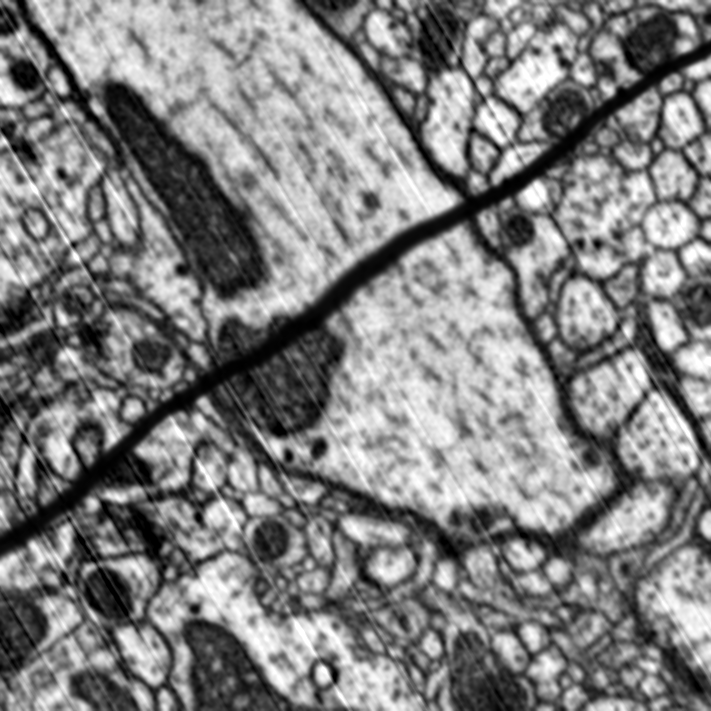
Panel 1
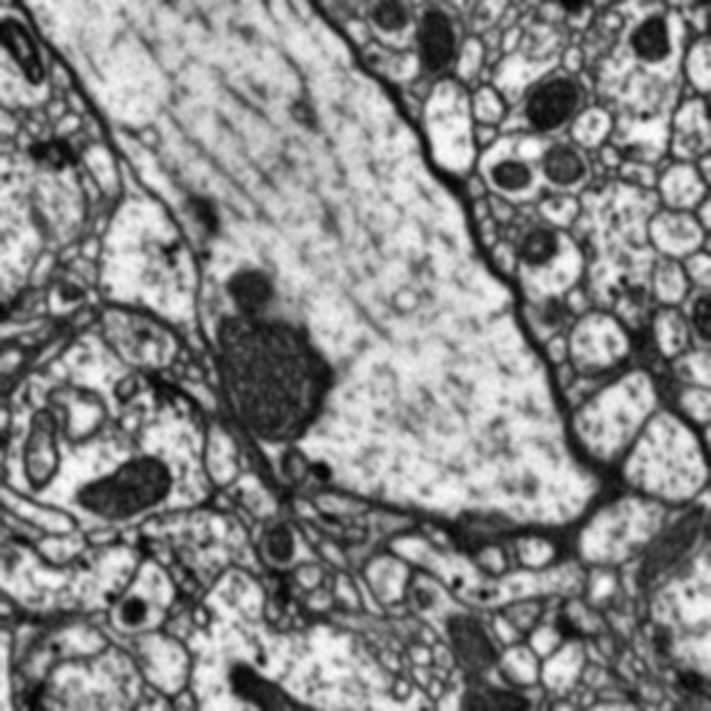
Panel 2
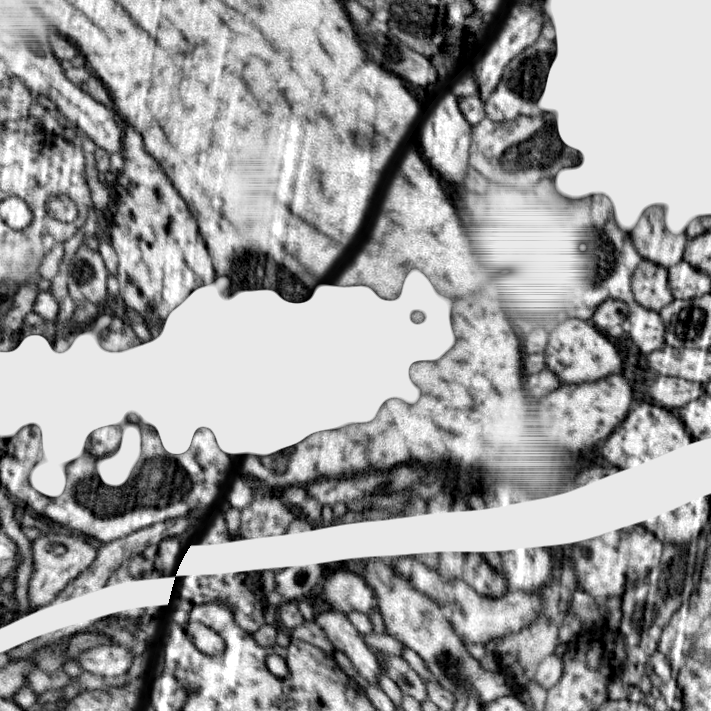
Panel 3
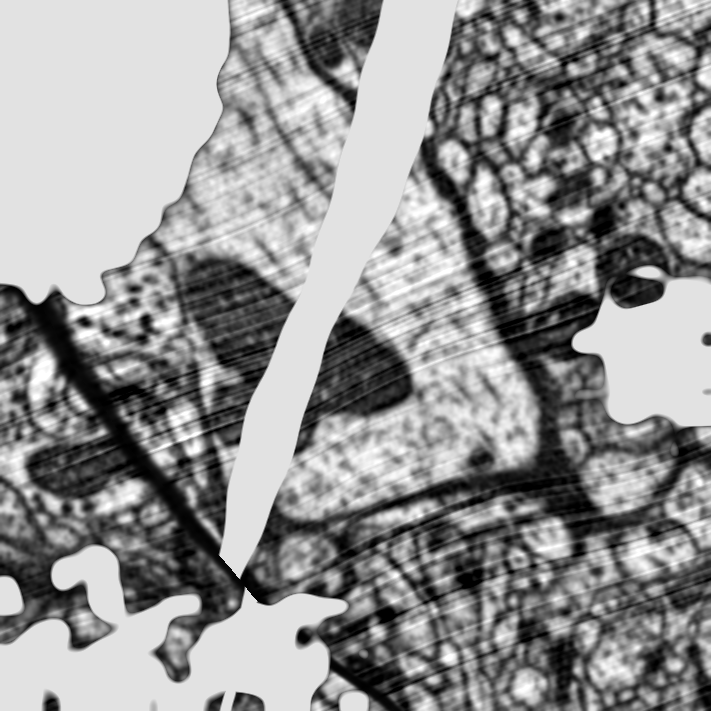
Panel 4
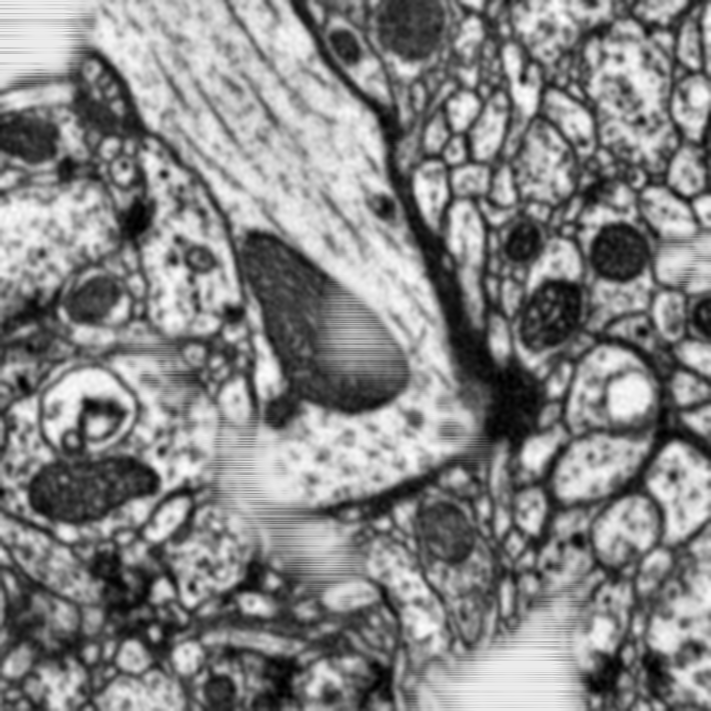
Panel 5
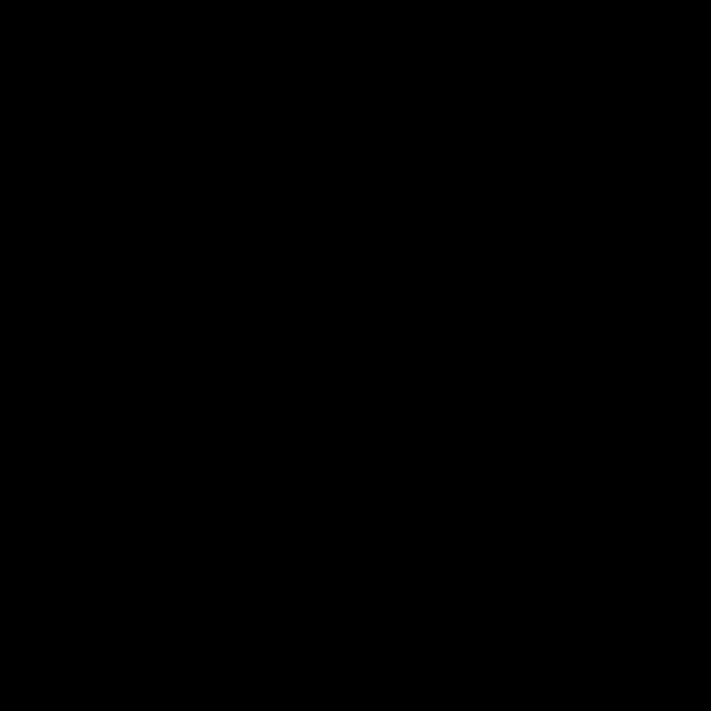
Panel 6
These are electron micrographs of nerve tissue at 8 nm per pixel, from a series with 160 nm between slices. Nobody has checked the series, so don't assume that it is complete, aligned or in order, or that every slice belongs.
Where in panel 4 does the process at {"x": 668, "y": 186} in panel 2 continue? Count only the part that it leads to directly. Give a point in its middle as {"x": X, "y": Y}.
{"x": 703, "y": 190}

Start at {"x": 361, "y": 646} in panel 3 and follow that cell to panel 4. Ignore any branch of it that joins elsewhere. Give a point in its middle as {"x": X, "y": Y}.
{"x": 415, "y": 669}

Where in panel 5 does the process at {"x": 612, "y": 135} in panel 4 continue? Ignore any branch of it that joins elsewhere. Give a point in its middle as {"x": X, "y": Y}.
{"x": 577, "y": 125}

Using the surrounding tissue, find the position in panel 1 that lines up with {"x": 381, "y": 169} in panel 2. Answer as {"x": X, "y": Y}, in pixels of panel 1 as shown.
{"x": 395, "y": 188}

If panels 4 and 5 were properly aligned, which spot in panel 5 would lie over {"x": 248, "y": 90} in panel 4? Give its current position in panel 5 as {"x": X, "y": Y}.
{"x": 272, "y": 90}

